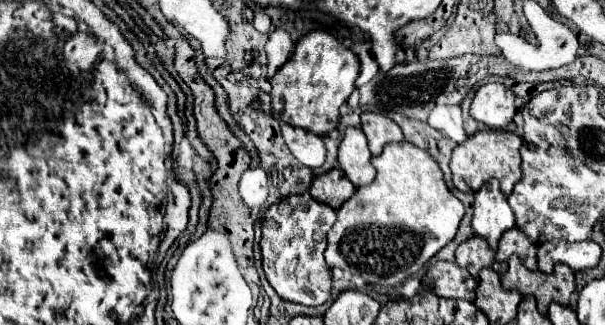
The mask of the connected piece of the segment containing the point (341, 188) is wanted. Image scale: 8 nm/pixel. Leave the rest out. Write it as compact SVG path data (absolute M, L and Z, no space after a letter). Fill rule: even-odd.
M337 168L317 176L309 188L309 194L313 196L313 200L323 202L333 210L339 210L353 196L353 192L355 192L355 186Z

